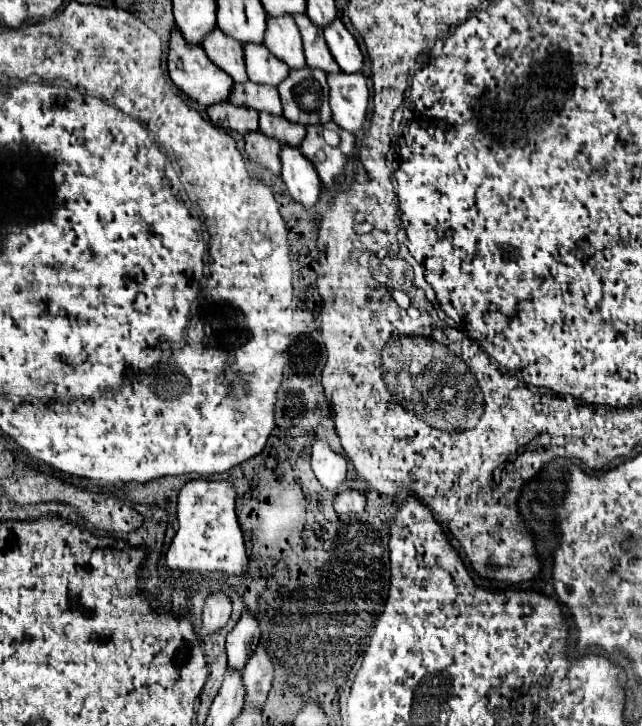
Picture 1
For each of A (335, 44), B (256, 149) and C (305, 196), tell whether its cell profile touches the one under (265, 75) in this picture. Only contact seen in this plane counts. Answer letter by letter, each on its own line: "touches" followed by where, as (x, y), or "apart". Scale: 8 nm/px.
A: apart
B: apart
C: apart

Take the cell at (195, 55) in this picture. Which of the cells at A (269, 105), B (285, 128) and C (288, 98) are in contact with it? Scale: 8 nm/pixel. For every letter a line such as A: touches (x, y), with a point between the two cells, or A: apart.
A: touches (231, 93)
B: apart
C: apart

